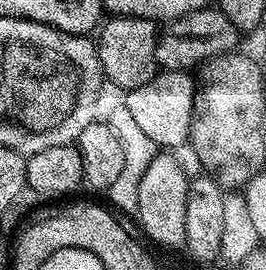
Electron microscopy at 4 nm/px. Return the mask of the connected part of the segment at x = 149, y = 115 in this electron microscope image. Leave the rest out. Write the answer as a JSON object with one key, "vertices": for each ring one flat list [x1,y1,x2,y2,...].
{"vertices":[[159,71,156,72,155,78,149,83,145,83,136,89,126,90,125,104,129,112,132,113,133,120,141,127,141,131,145,131,145,135,149,135,149,139,153,139,156,147,162,147,167,151,175,151,178,150,178,145,186,146,191,136,191,120,195,118,196,92,197,89,193,84,193,77,190,72]]}

